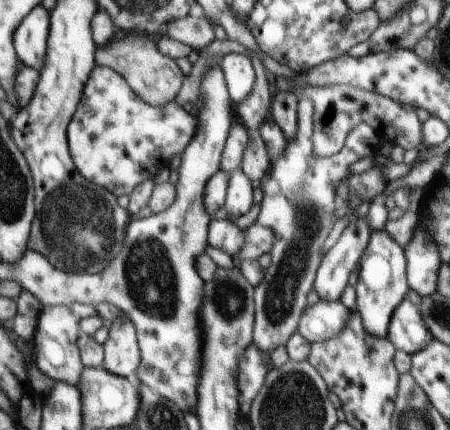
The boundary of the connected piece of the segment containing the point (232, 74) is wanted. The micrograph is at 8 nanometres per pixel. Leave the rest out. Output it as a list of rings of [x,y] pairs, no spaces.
[[[227,53],[221,61],[221,70],[224,74],[232,105],[235,107],[251,95],[255,84],[255,69],[247,55]]]

